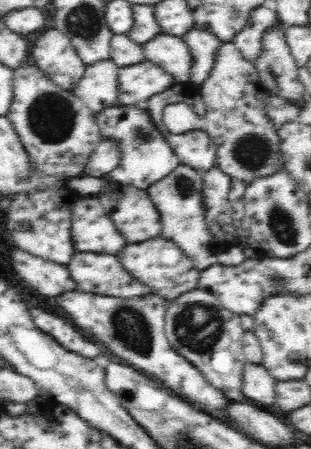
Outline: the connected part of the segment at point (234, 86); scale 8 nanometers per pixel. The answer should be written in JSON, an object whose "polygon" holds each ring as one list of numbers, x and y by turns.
{"polygon":[[233,42,222,43,218,51,218,59,210,71,210,77,201,85,201,96,206,109,203,115,198,115,188,104,166,104,159,113,164,133,178,135,193,129,204,130,215,145,215,162,231,178,244,182,247,186,276,176,285,170,285,161,281,154,282,138,274,120,268,114,268,104,264,100,265,89,255,65,242,59,241,53]]}

